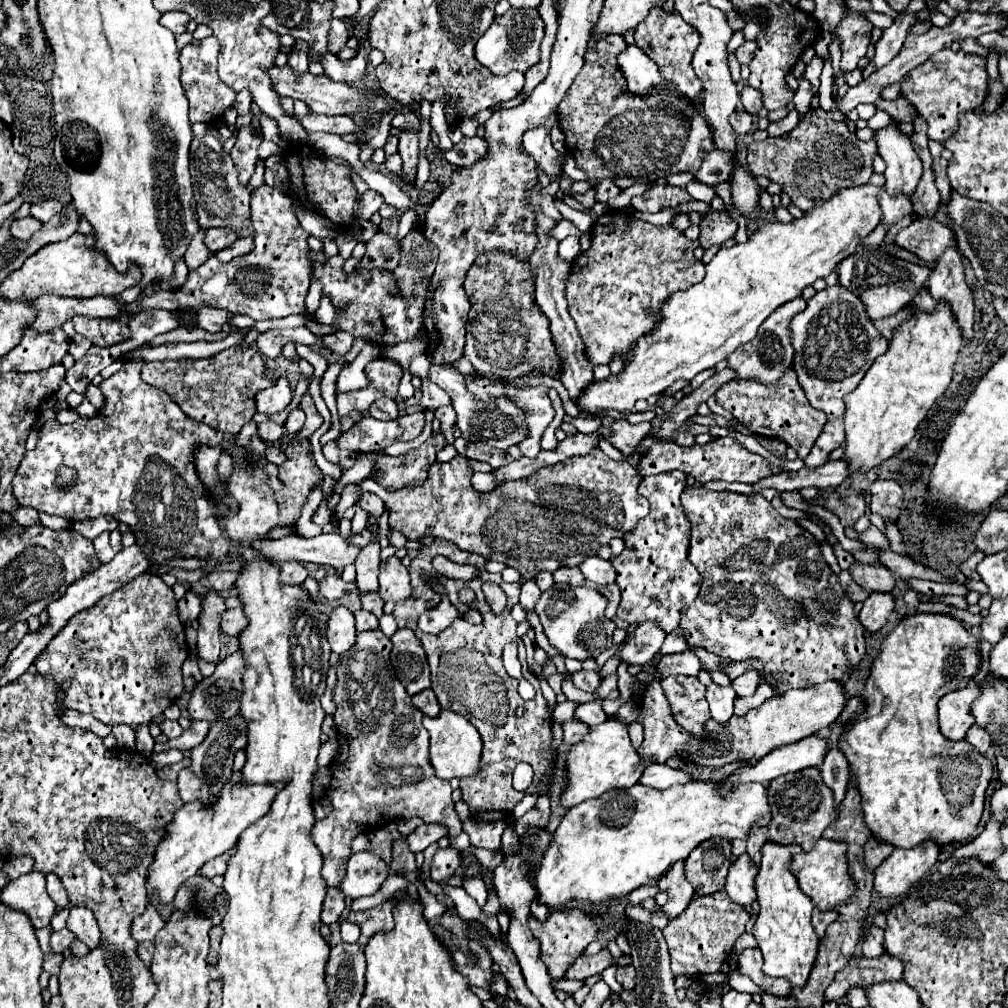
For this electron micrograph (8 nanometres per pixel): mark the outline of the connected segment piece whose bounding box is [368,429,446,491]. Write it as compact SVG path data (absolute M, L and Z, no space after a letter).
M438 429L428 437L428 441L424 441L418 449L412 449L408 455L396 457L383 454L374 461L374 467L368 479L374 479L386 491L420 487L428 477L430 465L436 461L436 453L444 445L446 445L446 437Z

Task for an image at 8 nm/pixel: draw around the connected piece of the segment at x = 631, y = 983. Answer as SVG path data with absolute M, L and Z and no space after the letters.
M633 966L621 967L617 970L616 979L624 989L632 990L636 985L636 971Z

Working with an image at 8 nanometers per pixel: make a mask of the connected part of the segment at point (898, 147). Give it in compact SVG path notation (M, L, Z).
M896 125L876 131L878 155L886 161L886 189L892 197L906 195L910 197L916 191L916 185L922 177L922 163L912 149L912 143L906 135L898 131Z

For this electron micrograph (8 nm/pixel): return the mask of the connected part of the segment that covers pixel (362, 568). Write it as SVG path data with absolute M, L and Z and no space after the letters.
M370 543L360 551L354 561L358 593L374 593L378 589L378 565L380 565L380 543Z

